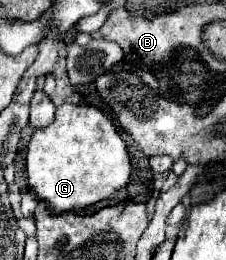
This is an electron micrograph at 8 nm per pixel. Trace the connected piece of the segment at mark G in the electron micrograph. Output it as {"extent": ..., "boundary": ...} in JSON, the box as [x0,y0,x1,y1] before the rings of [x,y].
{"extent":[25,104,131,214],"boundary":[[[61,104],[57,106],[55,120],[45,128],[37,128],[31,136],[25,156],[25,172],[29,188],[37,194],[37,198],[43,200],[53,214],[63,214],[91,206],[105,200],[115,190],[125,188],[131,176],[131,160],[115,124],[99,108],[89,104]]]}

